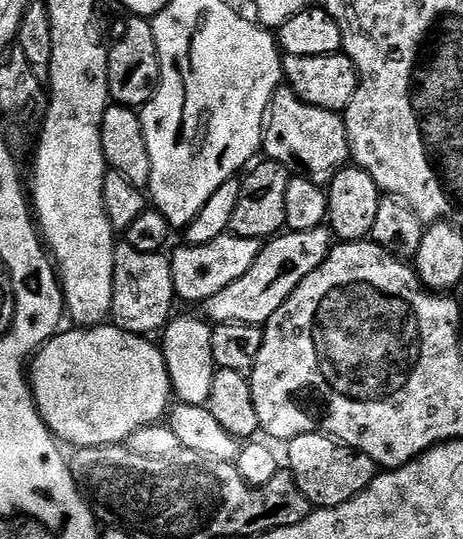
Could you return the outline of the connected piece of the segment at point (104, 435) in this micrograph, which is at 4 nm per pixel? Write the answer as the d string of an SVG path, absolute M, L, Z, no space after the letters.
M98 325L96 327L86 327L84 329L62 330L53 336L48 343L41 346L40 351L31 360L31 386L33 388L33 400L37 403L37 412L41 414L49 430L62 444L70 443L70 448L80 449L82 447L116 447L124 444L135 433L137 429L143 429L152 423L160 423L166 418L170 410L171 388L169 386L169 370L165 364L165 358L160 346L152 338L136 335L130 331L119 329L115 325Z

